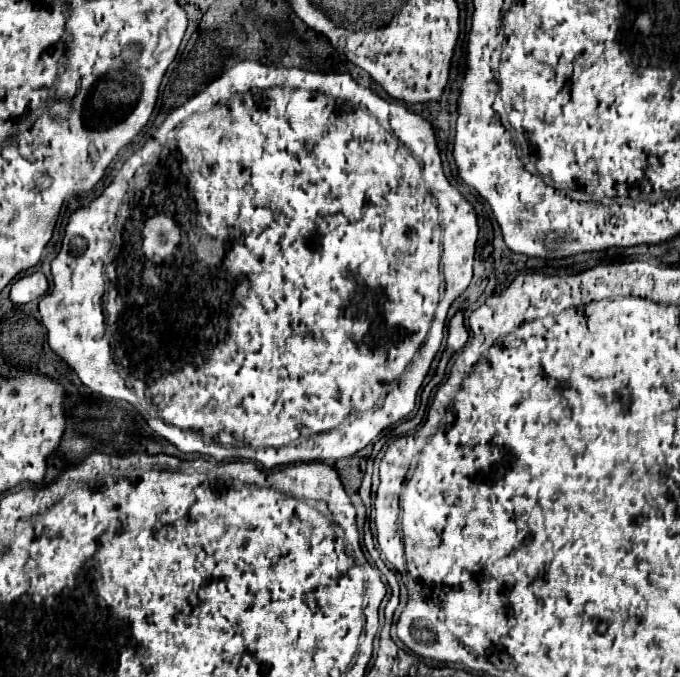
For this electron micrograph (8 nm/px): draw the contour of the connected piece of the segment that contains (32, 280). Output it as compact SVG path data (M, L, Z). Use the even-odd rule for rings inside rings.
M34 272L34 274L28 274L12 284L10 300L14 304L26 304L26 302L42 296L46 290L48 290L46 276L42 272Z

